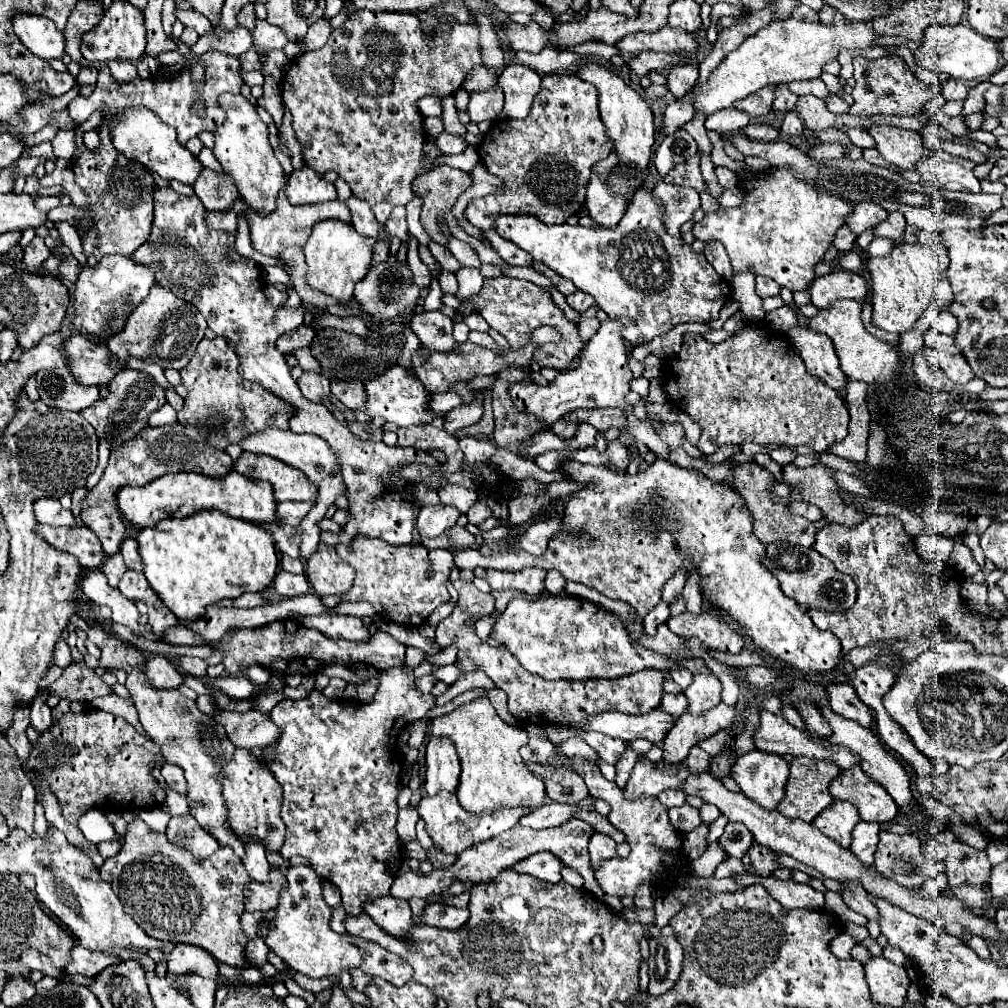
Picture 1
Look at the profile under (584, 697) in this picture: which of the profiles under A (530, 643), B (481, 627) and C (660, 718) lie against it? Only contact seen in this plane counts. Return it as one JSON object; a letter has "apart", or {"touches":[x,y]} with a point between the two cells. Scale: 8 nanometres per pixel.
{"A":{"touches":[575,679]},"B":{"touches":[477,634]},"C":{"touches":[619,712]}}

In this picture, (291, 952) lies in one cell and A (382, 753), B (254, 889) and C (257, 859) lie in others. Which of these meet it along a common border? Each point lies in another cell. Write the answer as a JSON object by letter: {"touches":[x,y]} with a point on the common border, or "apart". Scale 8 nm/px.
{"A":{"touches":[317,873]},"B":{"touches":[282,889]},"C":"apart"}

